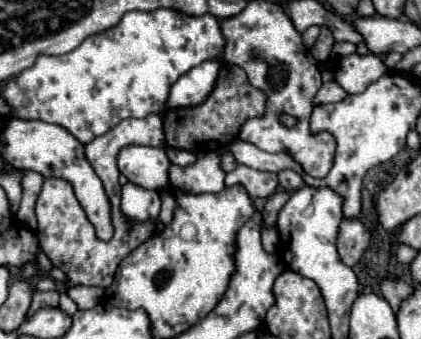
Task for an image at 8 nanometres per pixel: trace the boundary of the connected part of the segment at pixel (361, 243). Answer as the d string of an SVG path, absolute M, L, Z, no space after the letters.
M342 219L336 247L344 265L348 267L356 265L362 259L368 243L370 243L370 235L366 233L364 225L358 219Z

